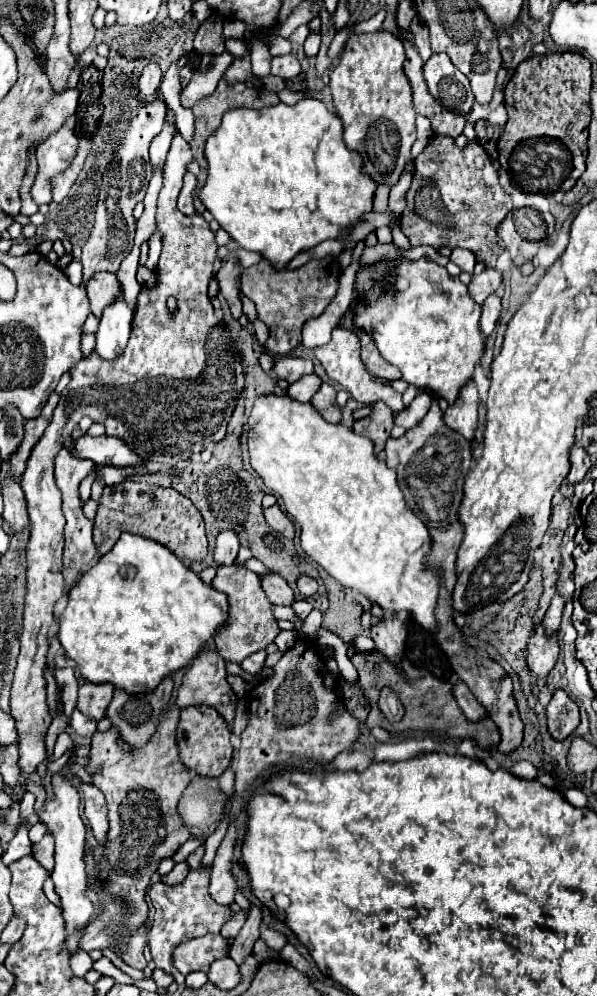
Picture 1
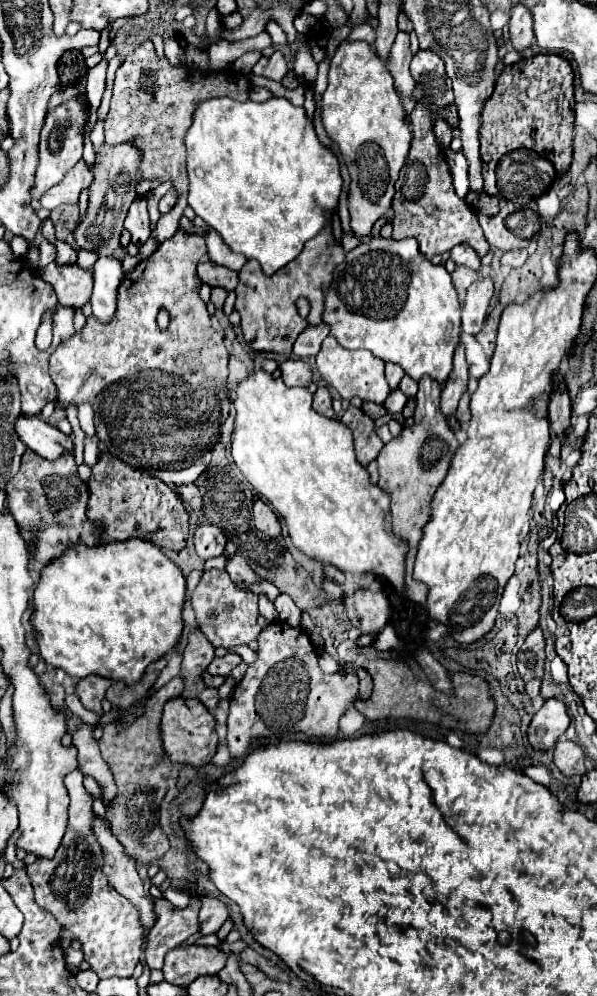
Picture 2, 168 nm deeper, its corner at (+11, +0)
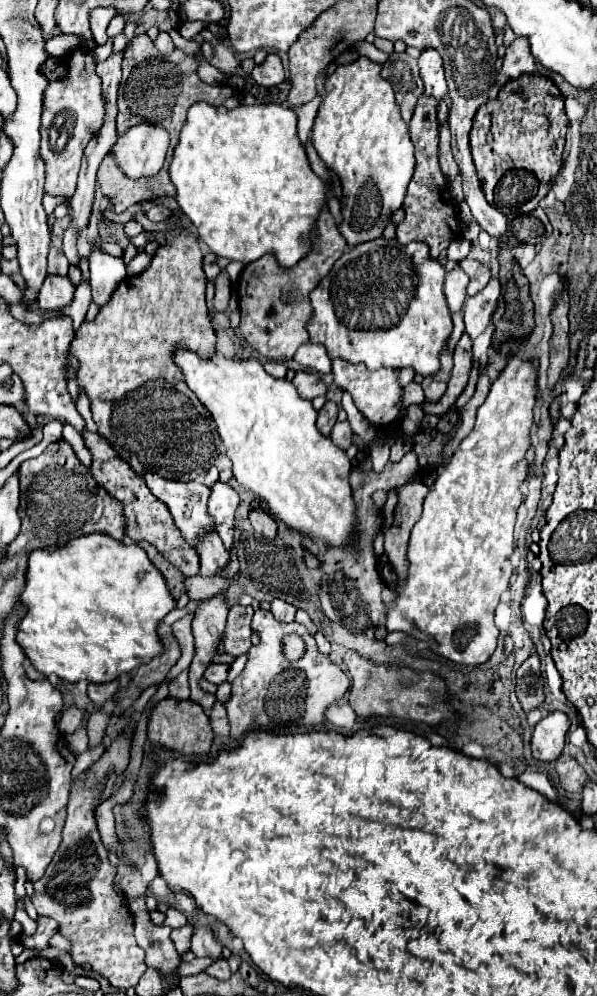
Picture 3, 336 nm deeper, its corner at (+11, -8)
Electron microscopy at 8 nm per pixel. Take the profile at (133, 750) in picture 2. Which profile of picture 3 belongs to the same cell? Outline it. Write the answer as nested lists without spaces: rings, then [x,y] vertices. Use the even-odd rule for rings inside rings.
[[[189,669],[181,671],[171,683],[169,683],[169,697],[175,699],[189,699],[189,679],[187,679]]]

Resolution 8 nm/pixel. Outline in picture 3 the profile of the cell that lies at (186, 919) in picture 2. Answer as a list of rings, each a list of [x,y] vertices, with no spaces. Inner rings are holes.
[[[185,925],[185,927],[181,927],[181,929],[173,929],[173,931],[171,931],[171,939],[173,939],[179,955],[183,955],[185,951],[189,951],[191,935],[193,935],[193,927],[191,927],[191,925]]]

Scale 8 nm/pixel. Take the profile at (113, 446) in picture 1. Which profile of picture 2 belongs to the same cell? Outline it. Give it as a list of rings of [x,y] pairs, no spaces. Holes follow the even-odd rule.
[[[21,417],[21,421],[17,421],[17,435],[31,451],[49,461],[55,461],[63,453],[75,449],[73,435],[61,433],[57,427],[41,421],[39,417]]]

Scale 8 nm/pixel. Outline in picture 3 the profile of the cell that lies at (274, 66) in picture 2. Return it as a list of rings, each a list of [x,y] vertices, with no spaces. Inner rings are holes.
[[[269,53],[263,63],[255,65],[251,77],[253,77],[255,83],[261,85],[261,87],[275,87],[275,85],[283,83],[285,71],[283,71],[281,59],[279,59],[275,53]]]

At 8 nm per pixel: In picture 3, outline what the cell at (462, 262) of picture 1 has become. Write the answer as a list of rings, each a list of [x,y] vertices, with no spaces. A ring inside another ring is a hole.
[[[463,259],[459,261],[459,265],[465,269],[465,273],[469,275],[469,285],[467,285],[467,297],[473,297],[477,291],[481,291],[489,279],[491,279],[491,273],[489,273],[489,267],[479,263],[479,261],[473,261],[473,259]]]

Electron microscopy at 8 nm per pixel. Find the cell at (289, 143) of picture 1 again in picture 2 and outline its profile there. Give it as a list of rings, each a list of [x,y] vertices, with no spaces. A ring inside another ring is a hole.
[[[227,97],[203,101],[195,111],[185,145],[191,183],[189,207],[193,207],[235,253],[259,261],[267,277],[293,261],[305,241],[321,233],[337,209],[343,187],[339,161],[331,149],[321,145],[305,109],[285,97],[271,97],[265,103],[237,103]]]

